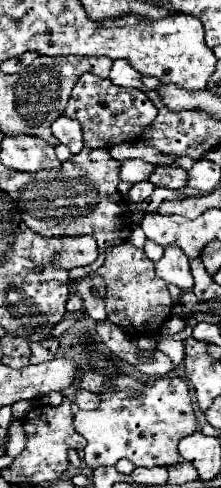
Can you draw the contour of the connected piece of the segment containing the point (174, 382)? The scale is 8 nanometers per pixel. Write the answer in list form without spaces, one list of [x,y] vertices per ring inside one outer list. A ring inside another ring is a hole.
[[[91,352],[87,360],[114,379],[114,384],[100,394],[101,404],[95,410],[79,410],[75,414],[75,430],[87,440],[83,450],[83,460],[89,468],[115,466],[117,460],[127,458],[135,466],[175,466],[179,462],[177,444],[183,436],[199,432],[189,388],[183,378],[161,376],[147,382],[133,380],[129,376],[119,376],[101,352]],[[129,390],[143,390],[129,400]]]

